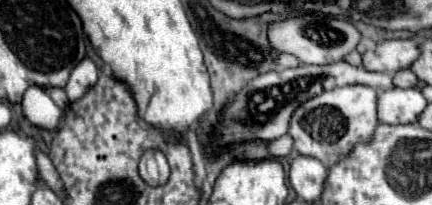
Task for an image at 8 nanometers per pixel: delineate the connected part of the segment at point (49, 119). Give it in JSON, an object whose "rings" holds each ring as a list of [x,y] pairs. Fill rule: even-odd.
{"rings":[[[36,85],[24,93],[22,113],[32,125],[36,125],[38,129],[48,129],[48,131],[58,129],[62,121],[62,109],[58,109],[56,103],[50,99],[50,95]]]}

